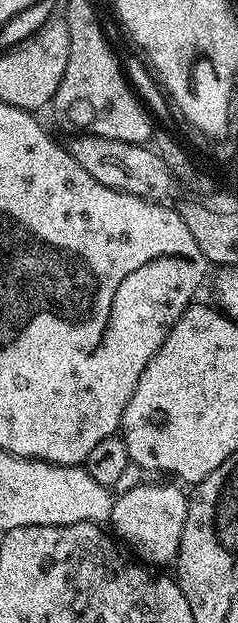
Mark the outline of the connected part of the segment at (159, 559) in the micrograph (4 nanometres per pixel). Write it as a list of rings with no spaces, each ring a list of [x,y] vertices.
[[[141,483],[133,490],[115,496],[110,527],[124,545],[127,543],[136,552],[134,555],[144,565],[156,566],[155,564],[167,563],[170,565],[179,555],[181,530],[185,530],[188,499],[186,491],[182,492],[171,484]]]

